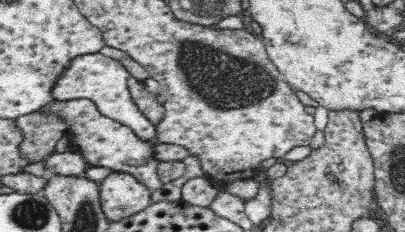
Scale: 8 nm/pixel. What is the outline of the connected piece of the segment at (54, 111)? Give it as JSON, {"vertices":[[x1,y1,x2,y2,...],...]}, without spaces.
{"vertices":[[80,98,68,102,52,101,44,104,37,112,45,116,55,116,65,126,64,135,69,135,69,150,79,154,88,166,109,168,112,173,126,172,131,174,148,191,154,192,163,186,158,175,159,160,153,153,154,146,138,140,133,130,127,126,101,115,91,100]]}

